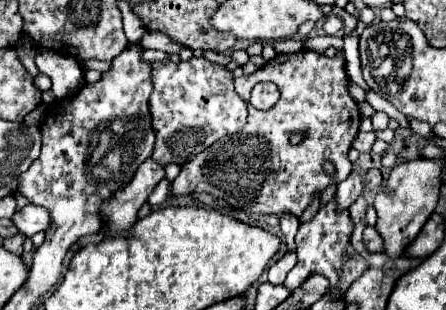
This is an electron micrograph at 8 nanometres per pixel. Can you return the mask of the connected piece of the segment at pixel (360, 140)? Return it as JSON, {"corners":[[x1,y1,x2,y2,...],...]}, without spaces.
{"corners":[[359,132,357,138,353,140,353,148,359,150,359,152,369,152,373,148,373,142,375,142,375,134,373,132,369,132,369,134]]}

